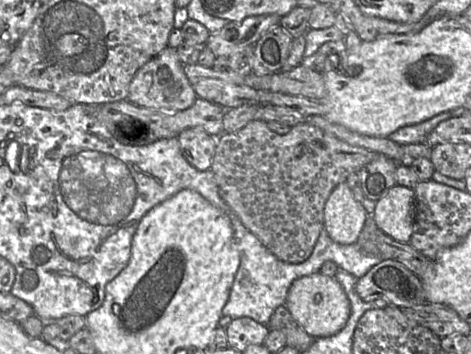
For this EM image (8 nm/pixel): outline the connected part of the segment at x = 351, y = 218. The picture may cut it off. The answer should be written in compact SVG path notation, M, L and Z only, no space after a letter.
M344 181L333 189L325 204L324 227L335 242L352 244L358 240L367 214Z

